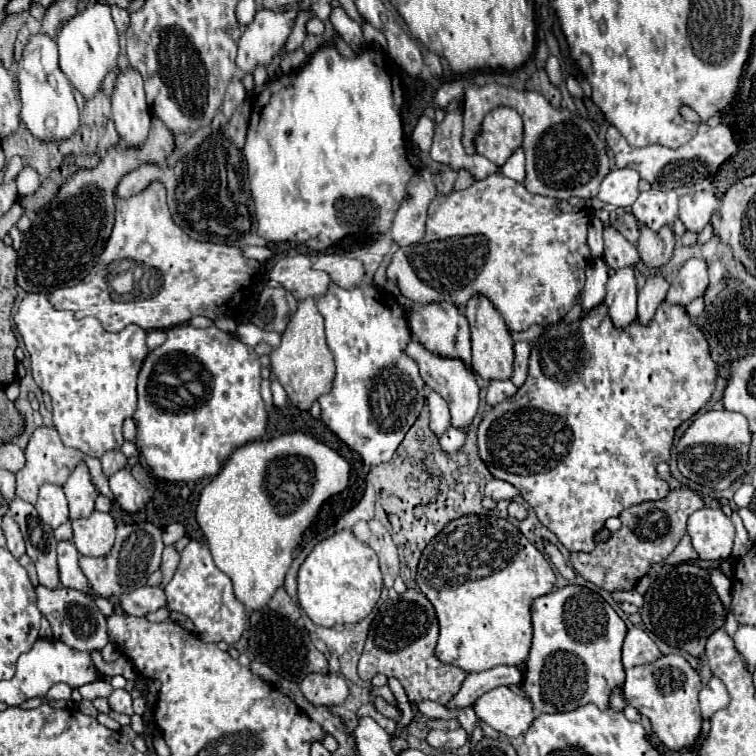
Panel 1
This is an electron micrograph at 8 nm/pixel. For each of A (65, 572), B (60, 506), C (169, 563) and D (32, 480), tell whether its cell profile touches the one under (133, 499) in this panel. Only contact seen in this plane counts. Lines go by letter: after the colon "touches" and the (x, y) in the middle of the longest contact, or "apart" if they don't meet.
A: apart
B: apart
C: apart
D: touches (108, 484)

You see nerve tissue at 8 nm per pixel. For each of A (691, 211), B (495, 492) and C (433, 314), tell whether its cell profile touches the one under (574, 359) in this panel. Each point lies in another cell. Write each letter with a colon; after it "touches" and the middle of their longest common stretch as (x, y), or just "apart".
A: apart
B: touches (509, 483)
C: apart

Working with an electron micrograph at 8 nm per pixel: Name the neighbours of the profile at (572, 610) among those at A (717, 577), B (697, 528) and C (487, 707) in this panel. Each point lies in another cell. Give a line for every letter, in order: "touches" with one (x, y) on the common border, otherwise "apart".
A: apart
B: apart
C: touches (531, 703)

